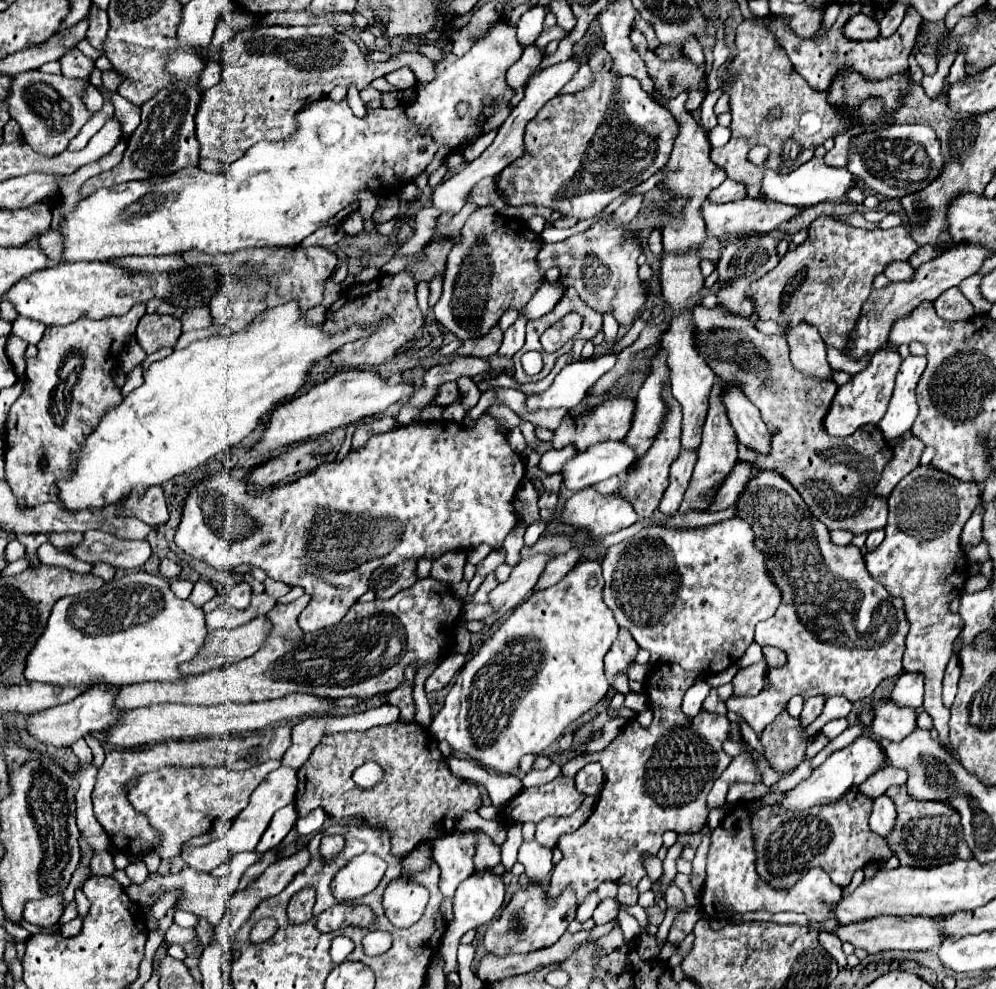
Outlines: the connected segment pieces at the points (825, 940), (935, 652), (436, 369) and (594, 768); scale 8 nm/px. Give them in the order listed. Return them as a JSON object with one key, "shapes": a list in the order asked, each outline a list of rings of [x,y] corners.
{"shapes":[[[[821,931],[819,933],[819,943],[833,955],[833,959],[839,963],[839,967],[847,965],[847,955],[841,949],[841,939],[837,939],[837,935],[833,935],[831,931]]],[[[917,467],[907,477],[903,477],[889,497],[889,521],[885,525],[883,543],[865,555],[867,571],[875,581],[879,581],[893,597],[901,597],[905,601],[907,619],[911,623],[911,631],[907,635],[903,669],[919,671],[925,675],[925,703],[923,709],[933,717],[933,727],[939,731],[939,739],[943,745],[949,745],[949,709],[941,703],[941,679],[945,667],[953,655],[953,641],[961,633],[963,619],[959,615],[949,613],[949,603],[959,597],[965,583],[965,551],[961,549],[961,531],[971,513],[979,503],[979,487],[977,483],[959,481],[947,473],[941,473],[933,467]]],[[[451,357],[451,361],[433,365],[429,371],[425,371],[425,375],[423,375],[423,391],[413,395],[409,399],[409,405],[421,409],[421,407],[427,405],[427,401],[431,401],[437,395],[437,389],[445,381],[455,381],[461,375],[479,377],[479,375],[485,375],[487,371],[489,371],[489,365],[487,365],[485,359],[473,361],[473,357]]],[[[587,763],[577,775],[575,775],[575,787],[583,795],[599,795],[603,787],[603,771],[599,763]]]]}

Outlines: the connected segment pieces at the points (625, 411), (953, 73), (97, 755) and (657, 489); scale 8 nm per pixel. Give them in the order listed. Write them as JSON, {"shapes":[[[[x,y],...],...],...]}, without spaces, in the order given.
{"shapes":[[[[615,397],[607,399],[599,407],[595,407],[587,417],[579,419],[577,423],[571,423],[567,417],[561,421],[559,429],[555,429],[553,447],[563,449],[565,445],[575,445],[577,451],[585,451],[587,447],[599,443],[599,441],[623,441],[633,425],[633,411],[635,411],[635,399],[631,397]]],[[[960,50],[952,64],[949,75],[948,75],[948,82],[951,83],[958,83],[965,77],[965,50]]],[[[91,734],[86,735],[84,739],[92,751],[92,763],[99,769],[105,760],[105,750],[102,743]]],[[[665,391],[665,399],[669,399],[669,415],[665,419],[665,427],[657,435],[651,449],[639,459],[639,463],[627,471],[623,485],[617,489],[619,495],[629,499],[629,503],[633,505],[633,509],[641,519],[651,517],[651,513],[657,509],[661,495],[669,485],[669,467],[679,457],[679,451],[681,451],[681,407],[669,391]]]]}

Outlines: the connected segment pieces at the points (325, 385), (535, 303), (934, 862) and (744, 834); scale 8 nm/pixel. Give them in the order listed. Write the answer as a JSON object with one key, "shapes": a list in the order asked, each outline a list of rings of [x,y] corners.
{"shapes":[[[[351,369],[351,371],[339,371],[333,377],[325,379],[323,383],[311,387],[305,395],[295,397],[287,403],[281,403],[273,413],[269,427],[265,429],[263,437],[255,445],[257,453],[263,453],[267,449],[275,449],[281,445],[289,445],[295,441],[303,441],[309,437],[319,437],[325,433],[331,433],[339,427],[355,425],[363,417],[373,417],[383,413],[389,405],[397,403],[403,397],[411,397],[415,391],[413,383],[397,383],[391,385],[387,379],[381,379],[375,371],[363,371],[363,369]]],[[[545,283],[545,285],[533,295],[533,299],[527,303],[527,307],[525,307],[525,313],[529,315],[527,319],[537,319],[537,317],[549,313],[549,311],[557,305],[557,301],[561,299],[561,295],[563,295],[563,287]]],[[[905,785],[887,789],[887,795],[897,807],[895,829],[885,837],[893,855],[897,855],[899,865],[907,867],[937,867],[951,863],[953,859],[971,859],[971,851],[963,839],[959,815],[937,801],[915,801],[909,799]]],[[[753,801],[749,803],[741,803],[741,805],[735,805],[733,809],[729,809],[729,813],[725,815],[725,819],[713,829],[713,835],[711,835],[711,845],[709,845],[709,853],[707,853],[707,879],[701,887],[701,897],[699,897],[699,903],[701,903],[701,909],[703,913],[709,913],[713,915],[715,911],[721,911],[721,913],[749,913],[749,911],[771,911],[771,913],[777,913],[777,911],[793,911],[793,913],[805,913],[809,919],[813,921],[827,921],[829,917],[833,917],[833,903],[837,903],[837,899],[841,899],[841,887],[837,887],[829,875],[821,869],[811,869],[803,879],[801,883],[797,883],[793,889],[789,891],[775,891],[771,889],[755,871],[755,851],[753,851],[753,833],[751,833],[751,815],[757,813],[761,809],[761,805],[753,807]]]]}

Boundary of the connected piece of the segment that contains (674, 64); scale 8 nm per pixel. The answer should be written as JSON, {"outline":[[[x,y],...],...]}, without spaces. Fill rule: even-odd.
{"outline":[[[639,31],[631,33],[631,41],[633,41],[633,47],[639,51],[641,59],[645,61],[649,77],[655,83],[655,89],[669,99],[677,97],[681,91],[689,91],[687,111],[699,109],[707,93],[707,83],[703,83],[705,71],[695,67],[687,57],[679,61],[669,61],[669,63],[659,61],[657,55],[651,49],[647,49],[647,41]]]}

